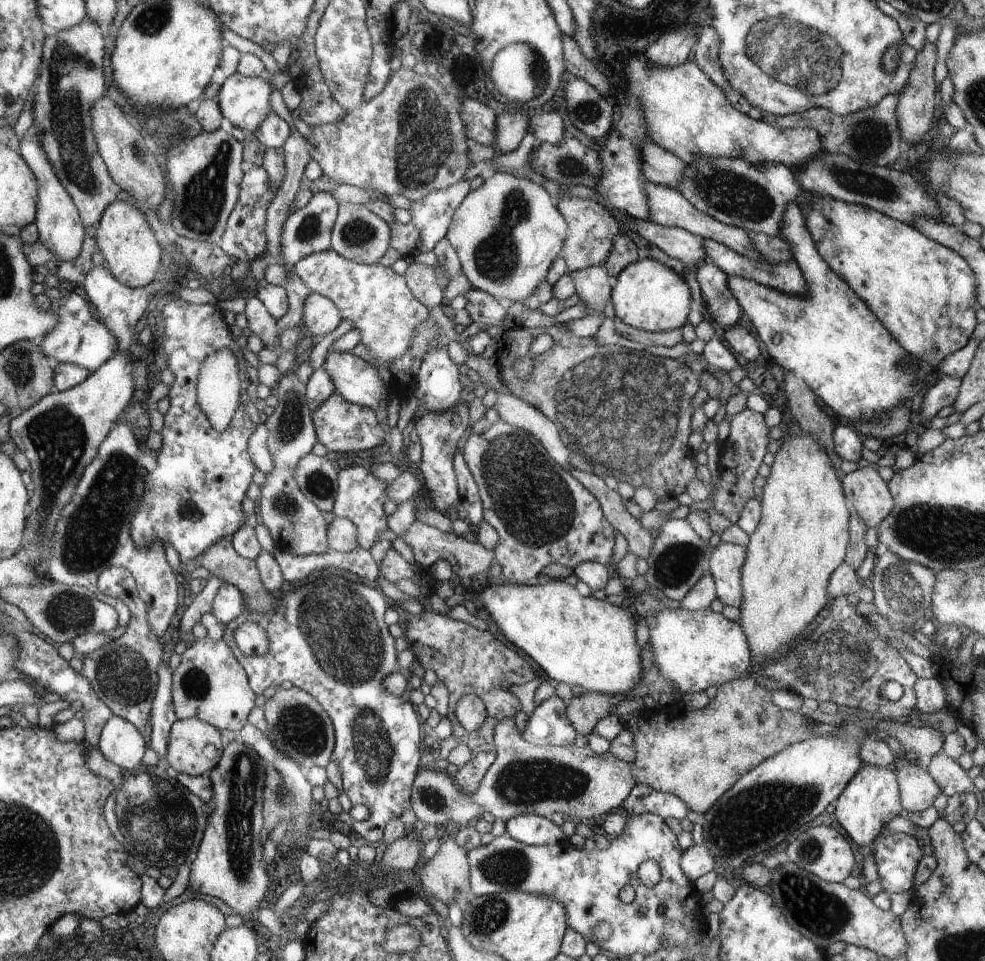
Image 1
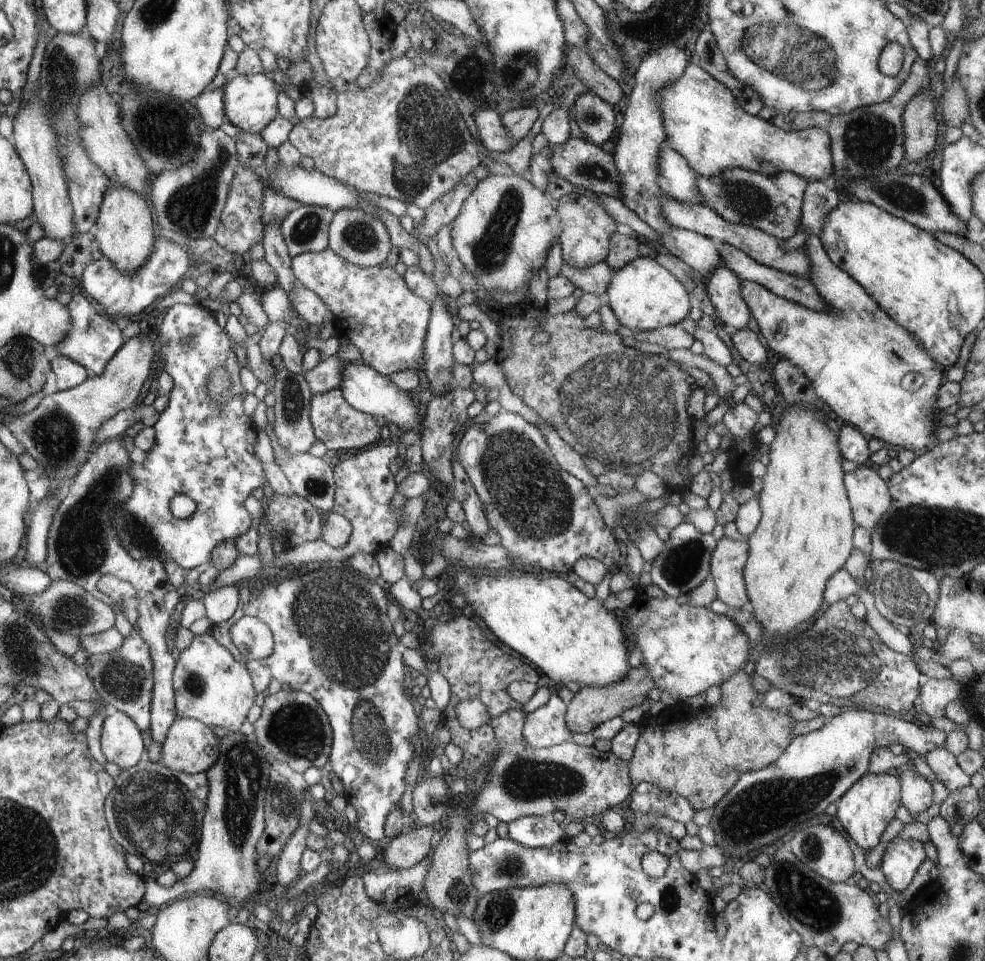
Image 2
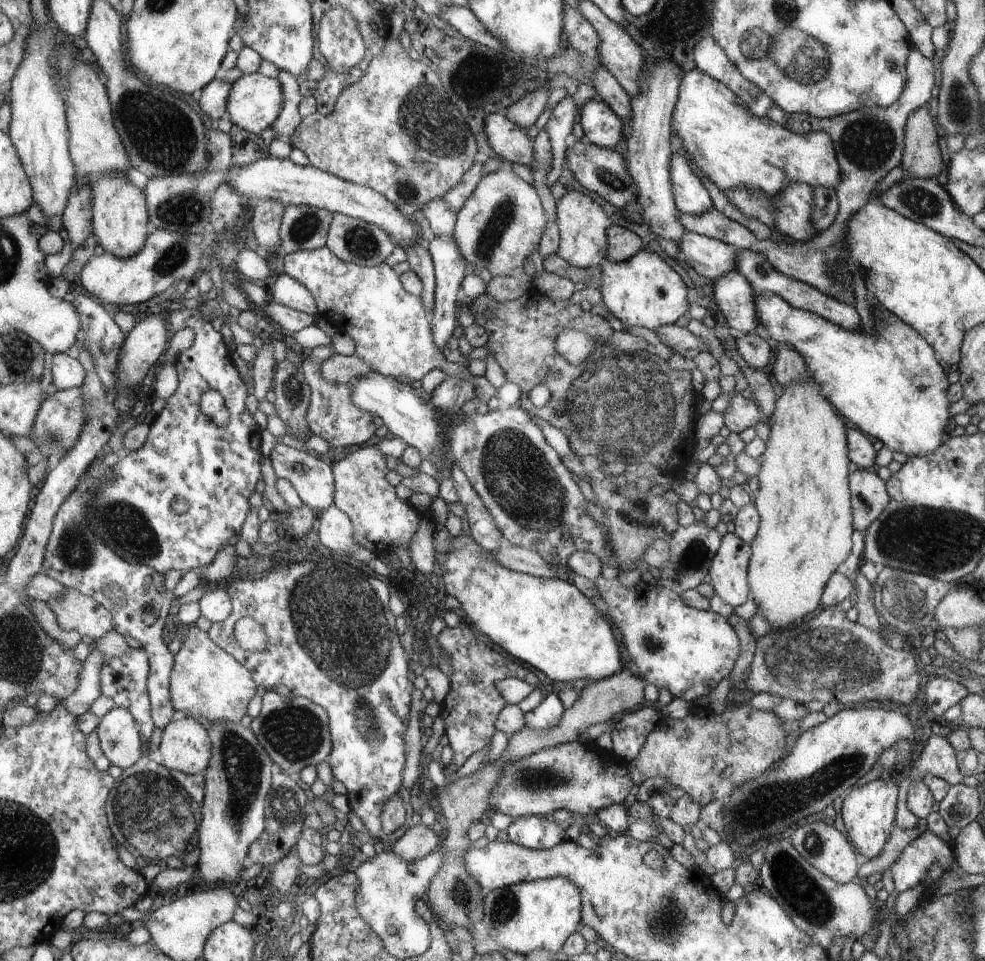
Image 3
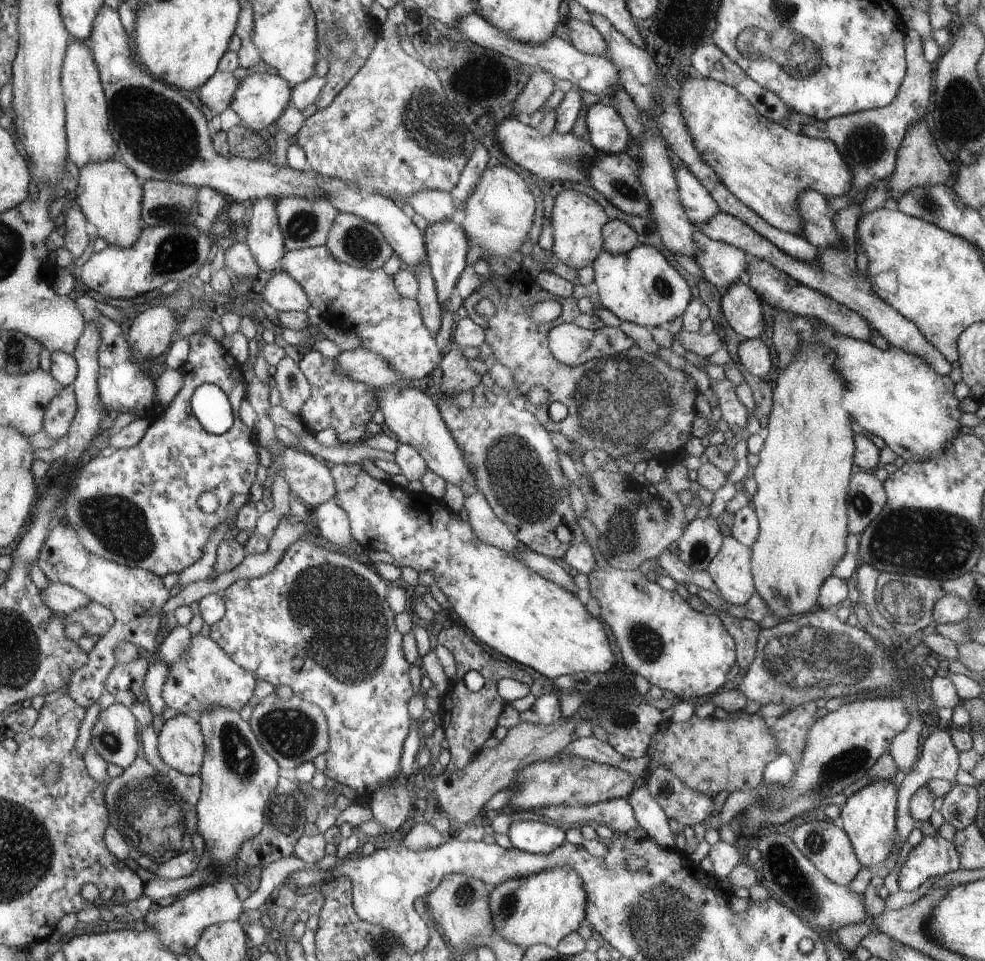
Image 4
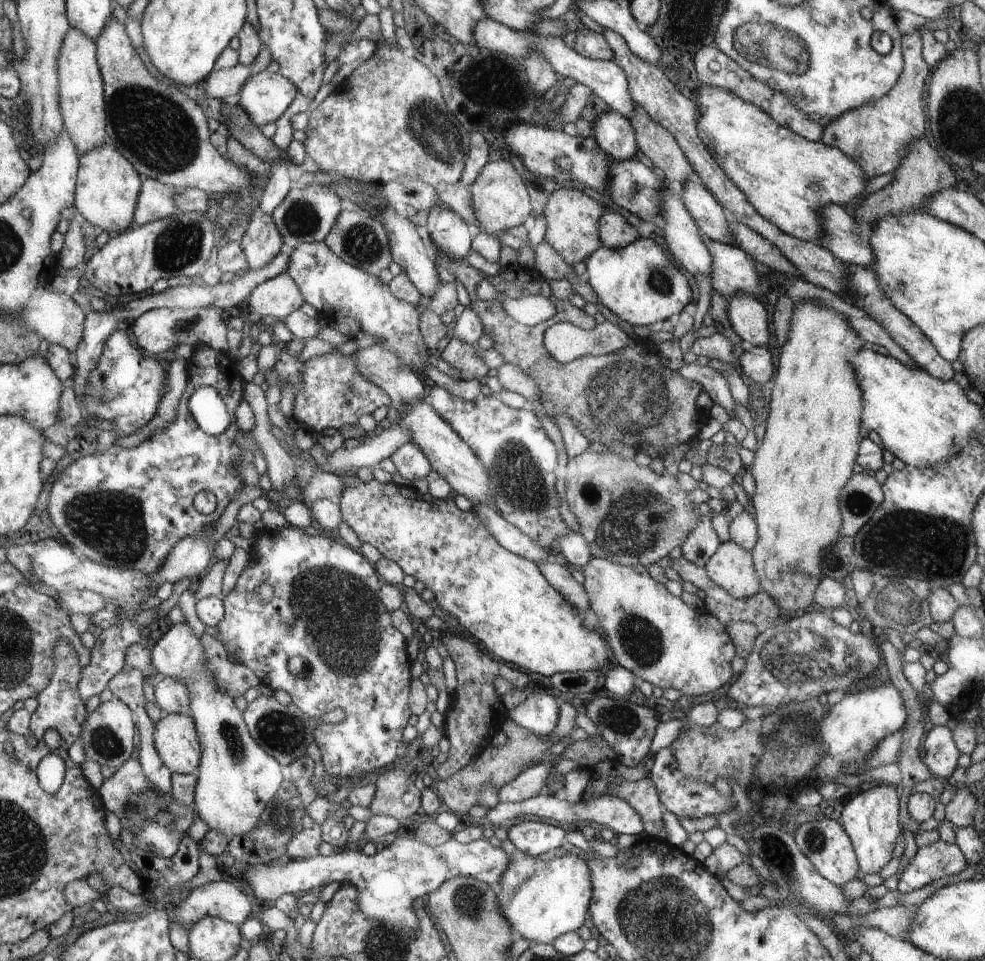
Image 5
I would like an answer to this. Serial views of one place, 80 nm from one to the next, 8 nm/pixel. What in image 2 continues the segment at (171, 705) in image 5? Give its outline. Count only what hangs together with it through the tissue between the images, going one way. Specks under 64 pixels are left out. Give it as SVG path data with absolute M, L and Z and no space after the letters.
M210 632L196 635L175 662L175 710L181 718L197 718L212 728L220 726L236 733L246 722L257 692L248 669L222 646Z

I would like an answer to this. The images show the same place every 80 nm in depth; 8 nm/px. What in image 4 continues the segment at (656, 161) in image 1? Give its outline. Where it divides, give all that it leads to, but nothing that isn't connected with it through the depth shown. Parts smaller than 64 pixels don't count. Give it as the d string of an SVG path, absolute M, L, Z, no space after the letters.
M680 163L674 171L679 187L680 202L690 222L696 226L709 221L719 211L719 206L710 193L684 163Z

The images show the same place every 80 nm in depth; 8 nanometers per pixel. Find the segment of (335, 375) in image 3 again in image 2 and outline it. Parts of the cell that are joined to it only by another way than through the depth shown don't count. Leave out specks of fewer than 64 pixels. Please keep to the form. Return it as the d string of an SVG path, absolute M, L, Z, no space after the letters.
M337 356L328 357L312 370L306 371L303 375L307 379L311 393L317 395L338 388L345 364Z

